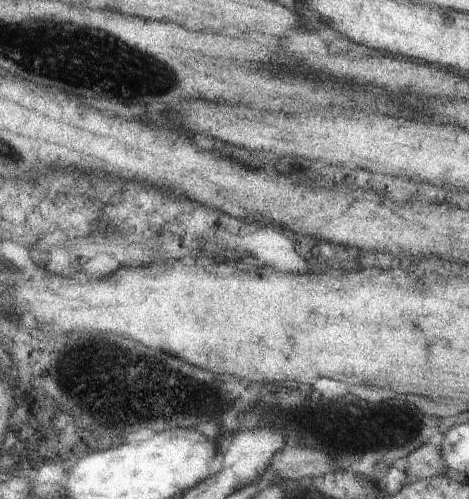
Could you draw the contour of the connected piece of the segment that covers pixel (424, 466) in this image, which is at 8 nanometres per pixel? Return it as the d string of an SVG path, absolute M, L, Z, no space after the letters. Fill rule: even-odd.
M435 440L420 445L414 452L408 454L406 458L408 466L404 472L408 476L408 481L429 479L430 477L450 473Z

